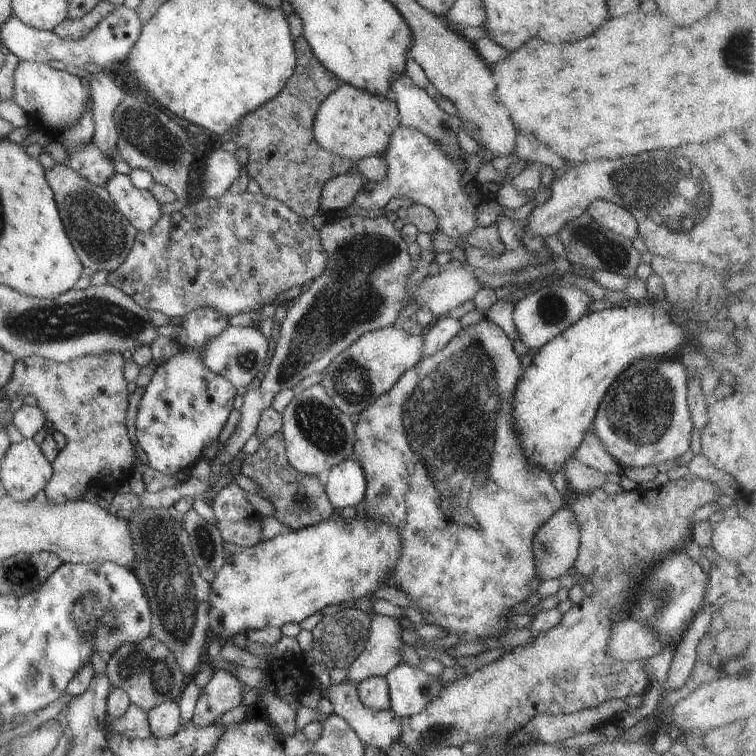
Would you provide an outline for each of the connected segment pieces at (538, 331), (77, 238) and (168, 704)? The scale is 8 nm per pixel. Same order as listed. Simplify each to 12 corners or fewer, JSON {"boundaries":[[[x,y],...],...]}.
{"boundaries":[[[544,285],[515,304],[519,340],[540,349],[583,318],[595,298]],[[45,172],[82,276],[116,270],[138,232],[108,190]],[[165,701],[147,712],[156,738],[181,729],[178,701]]]}

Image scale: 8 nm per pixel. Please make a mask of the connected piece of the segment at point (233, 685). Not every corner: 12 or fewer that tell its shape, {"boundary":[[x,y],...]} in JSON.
{"boundary":[[215,671],[199,692],[191,724],[212,725],[242,703],[245,687]]}

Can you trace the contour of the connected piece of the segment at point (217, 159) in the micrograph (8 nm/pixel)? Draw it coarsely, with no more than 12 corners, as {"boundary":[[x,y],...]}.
{"boundary":[[223,149],[208,156],[204,198],[227,193],[244,170]]}

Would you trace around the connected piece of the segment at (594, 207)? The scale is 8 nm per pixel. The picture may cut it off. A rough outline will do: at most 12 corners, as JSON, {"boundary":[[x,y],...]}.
{"boundary":[[595,199],[586,210],[602,227],[633,241],[639,227],[615,203]]}

